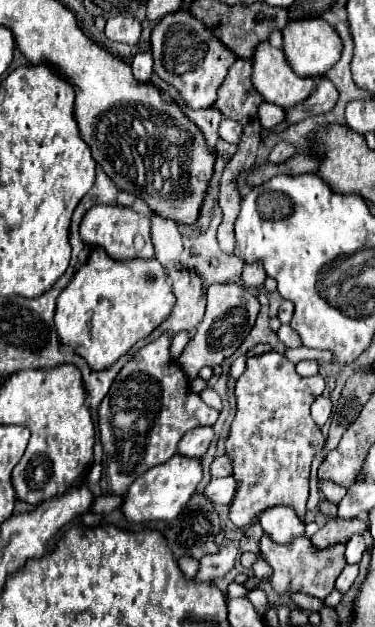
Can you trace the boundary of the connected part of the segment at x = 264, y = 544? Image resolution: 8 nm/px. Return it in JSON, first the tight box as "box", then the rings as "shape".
{"box":[260,535,346,599],"shape":[[[262,535],[262,539],[260,539],[260,553],[262,553],[264,561],[272,567],[270,585],[278,591],[280,597],[288,595],[290,591],[304,591],[312,597],[324,599],[334,589],[334,581],[346,565],[342,549],[344,549],[344,545],[332,545],[330,549],[314,551],[314,547],[310,545],[310,541],[306,537],[298,537],[286,545],[274,543],[268,535]]]}

